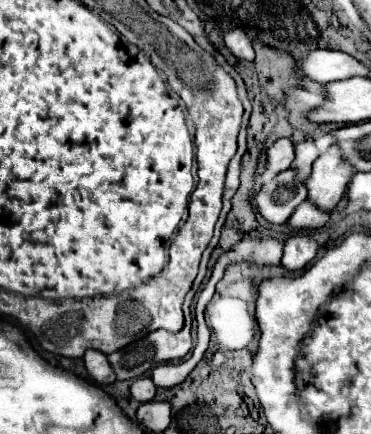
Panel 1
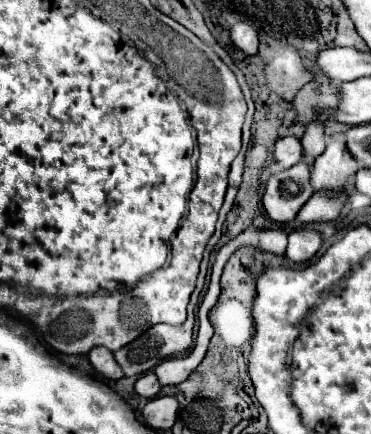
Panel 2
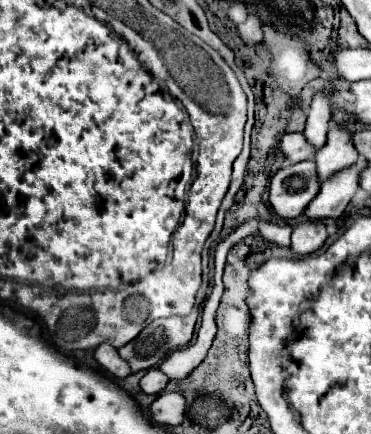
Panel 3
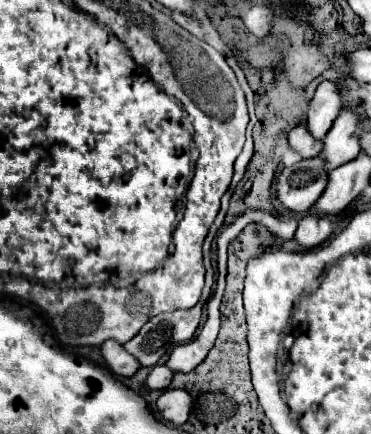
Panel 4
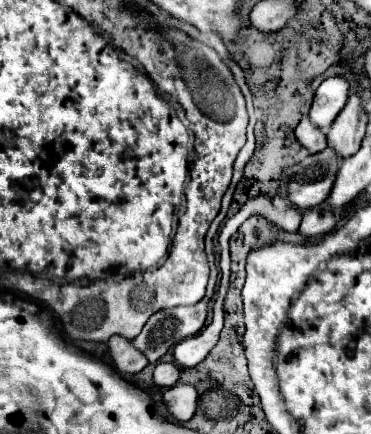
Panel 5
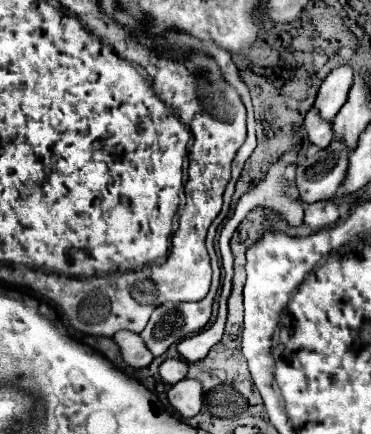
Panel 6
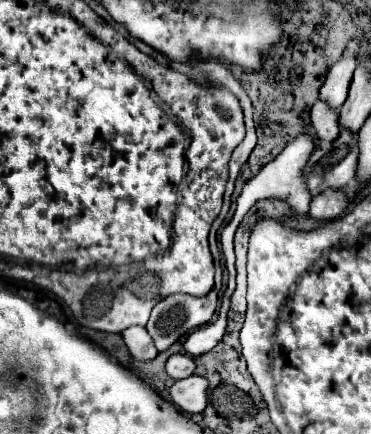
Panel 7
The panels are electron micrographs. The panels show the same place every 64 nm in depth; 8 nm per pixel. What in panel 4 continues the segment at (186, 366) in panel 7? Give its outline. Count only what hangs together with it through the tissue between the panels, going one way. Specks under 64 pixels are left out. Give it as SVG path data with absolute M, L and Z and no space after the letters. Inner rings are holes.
M154 366L148 380L146 380L146 384L152 390L164 390L164 388L170 386L172 378L174 378L174 372L168 366Z

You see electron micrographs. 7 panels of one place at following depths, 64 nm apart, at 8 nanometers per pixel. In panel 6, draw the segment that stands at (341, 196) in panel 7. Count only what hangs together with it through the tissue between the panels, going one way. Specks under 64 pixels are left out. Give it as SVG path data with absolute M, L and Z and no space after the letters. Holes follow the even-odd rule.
M320 200L320 202L314 202L310 206L306 206L306 216L304 216L304 222L310 226L310 228L324 228L324 226L330 226L338 220L338 206L334 200Z

